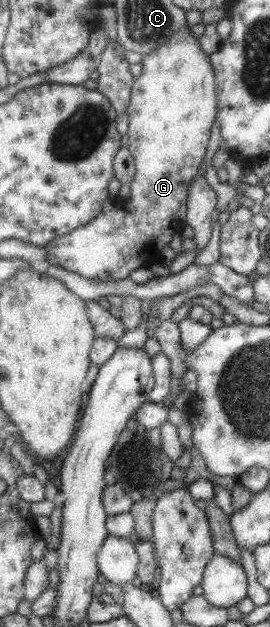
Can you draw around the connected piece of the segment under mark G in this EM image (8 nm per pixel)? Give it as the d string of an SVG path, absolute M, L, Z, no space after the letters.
M182 26L178 29L178 32L174 32L168 40L164 40L163 44L154 48L151 52L146 55L142 55L140 64L142 65L142 74L135 77L130 90L131 96L129 99L129 106L125 114L128 117L127 136L129 144L127 149L129 150L132 158L134 159L134 166L136 172L134 178L130 183L130 194L129 197L114 199L113 204L107 203L90 222L84 224L63 234L62 236L52 239L44 248L46 249L47 255L49 256L49 262L52 265L58 265L59 267L65 268L66 270L75 272L80 276L86 278L93 278L97 281L115 281L128 277L128 274L136 268L149 268L152 264L160 264L161 254L159 253L164 246L168 245L170 239L174 234L181 234L185 222L186 212L186 201L187 201L187 190L188 185L198 175L198 167L203 160L204 154L206 154L206 144L208 144L208 135L210 134L210 128L214 124L214 120L217 119L218 106L216 106L216 86L214 81L214 70L208 62L208 56L201 50L199 40L196 40L192 34L190 34L189 26Z

